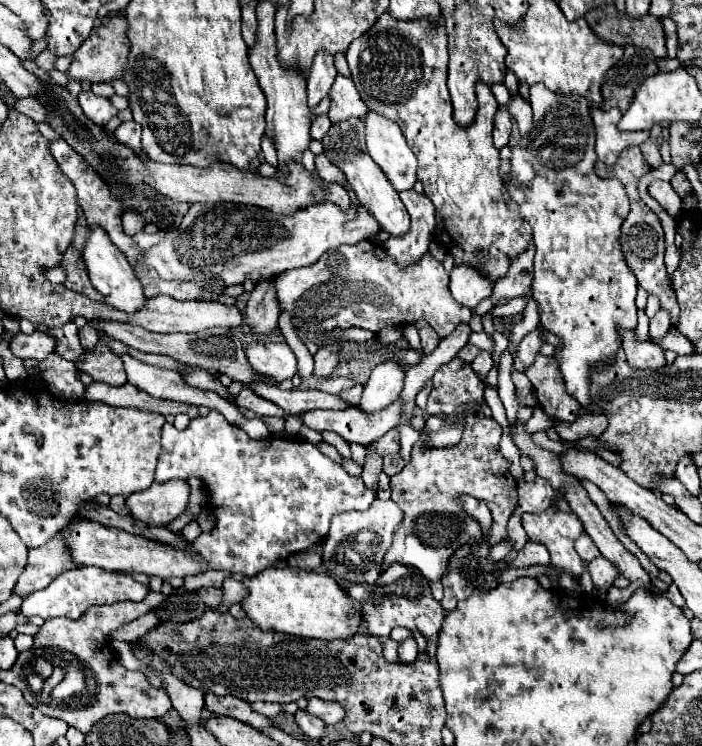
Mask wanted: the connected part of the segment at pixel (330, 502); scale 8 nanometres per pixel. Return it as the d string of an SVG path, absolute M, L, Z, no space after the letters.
M210 411L206 417L196 417L184 431L178 431L172 423L162 427L162 451L156 465L156 481L164 483L170 479L198 477L211 494L216 525L209 533L201 535L192 543L212 569L226 569L230 573L242 573L252 577L266 567L272 567L280 559L288 559L292 553L318 545L328 535L330 519L344 511L366 511L376 499L376 493L364 485L360 477L348 475L342 465L332 463L314 445L302 439L250 439L246 431L230 425L222 413Z

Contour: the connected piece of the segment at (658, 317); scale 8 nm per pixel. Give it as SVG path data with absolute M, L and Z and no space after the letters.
M658 309L656 315L650 319L650 337L660 339L670 329L670 315L664 309Z

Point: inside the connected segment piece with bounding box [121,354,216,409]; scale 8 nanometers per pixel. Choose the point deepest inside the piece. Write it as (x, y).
(159, 382)

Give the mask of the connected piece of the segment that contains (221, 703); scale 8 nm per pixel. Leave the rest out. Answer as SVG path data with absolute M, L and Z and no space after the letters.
M204 691L204 705L208 711L212 711L214 715L228 715L234 719L240 719L242 723L248 723L256 729L264 729L264 727L274 727L276 723L260 713L256 713L250 703L234 697L234 695L226 695L226 697L218 697L210 691Z

